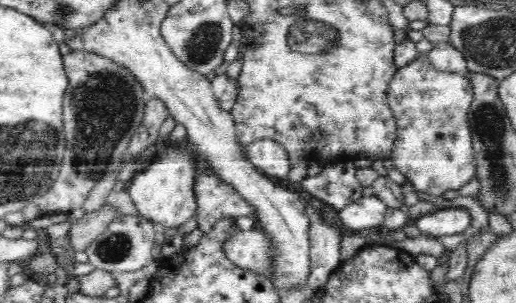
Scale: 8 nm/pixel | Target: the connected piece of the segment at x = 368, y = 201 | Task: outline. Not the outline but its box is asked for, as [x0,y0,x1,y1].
[338,195,387,230]

